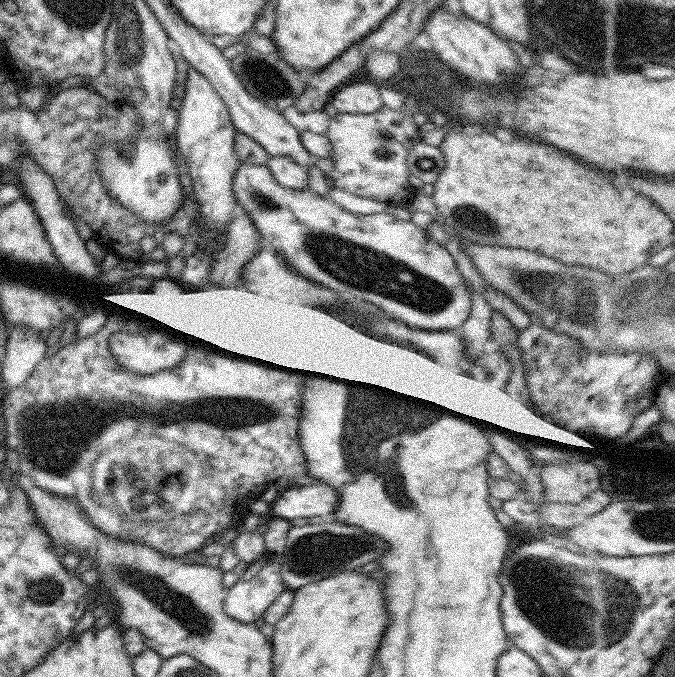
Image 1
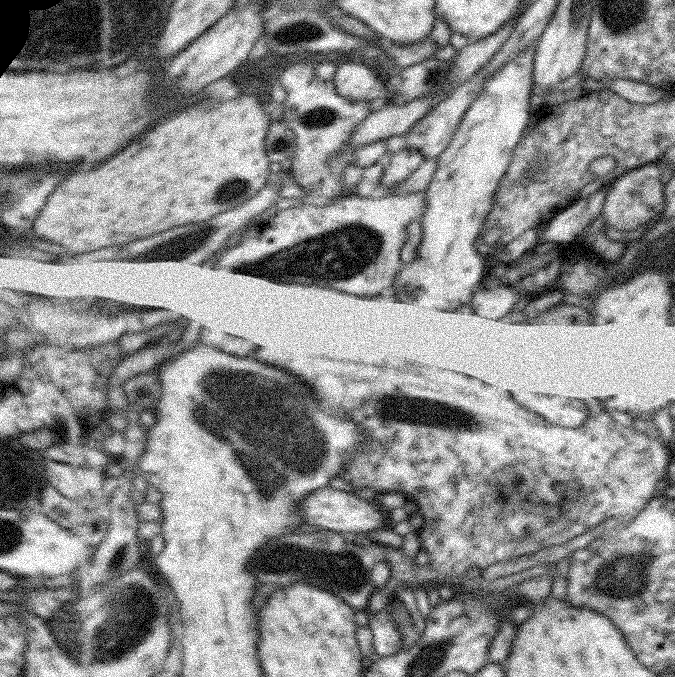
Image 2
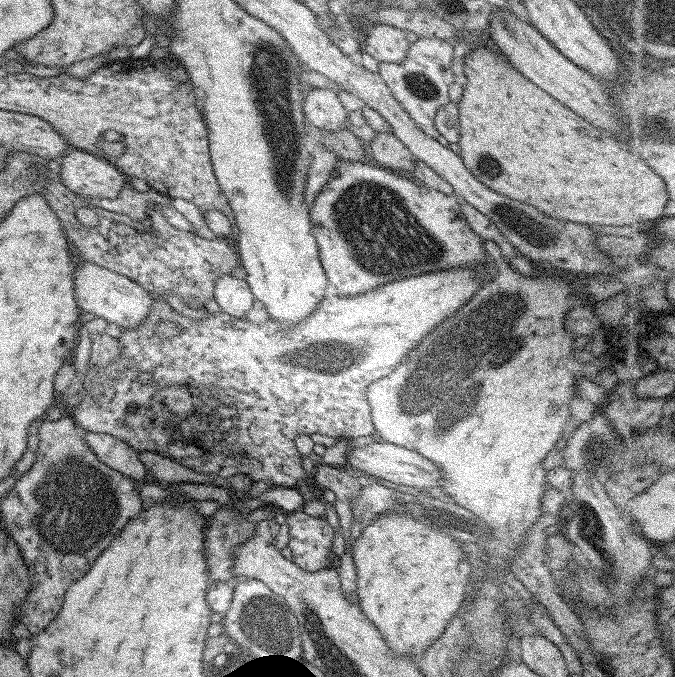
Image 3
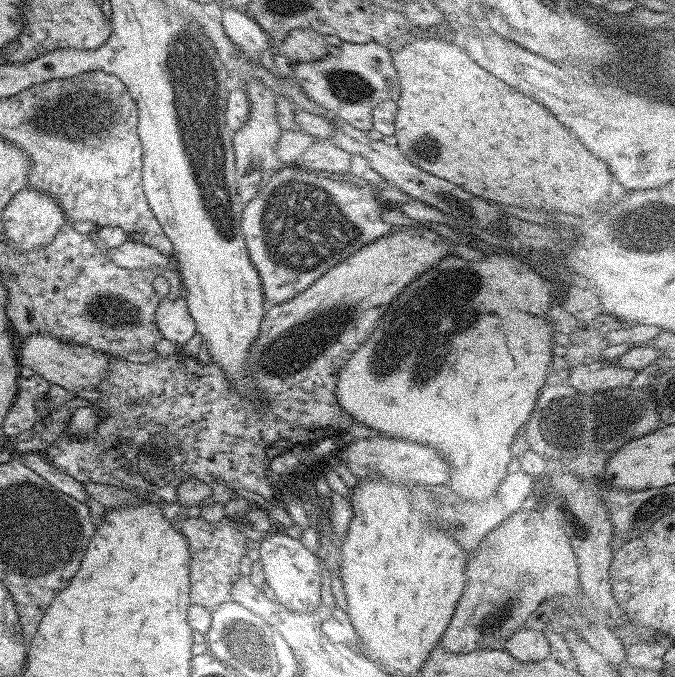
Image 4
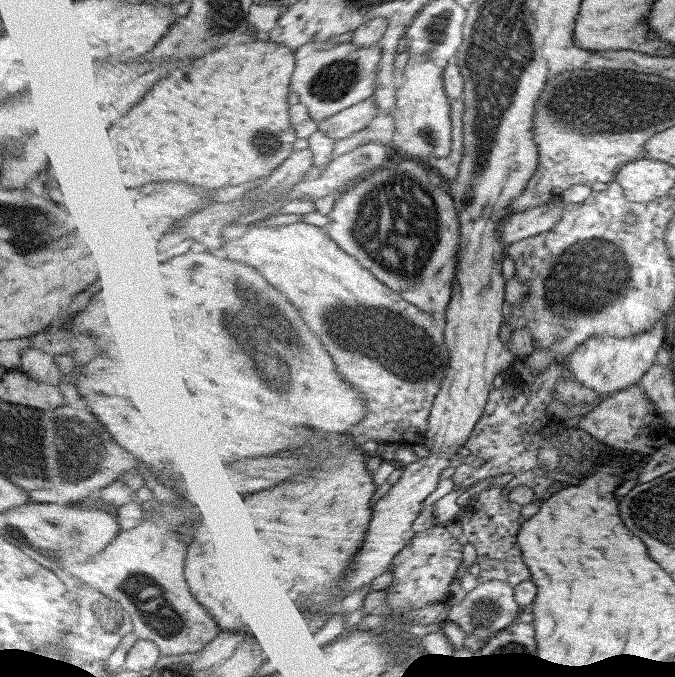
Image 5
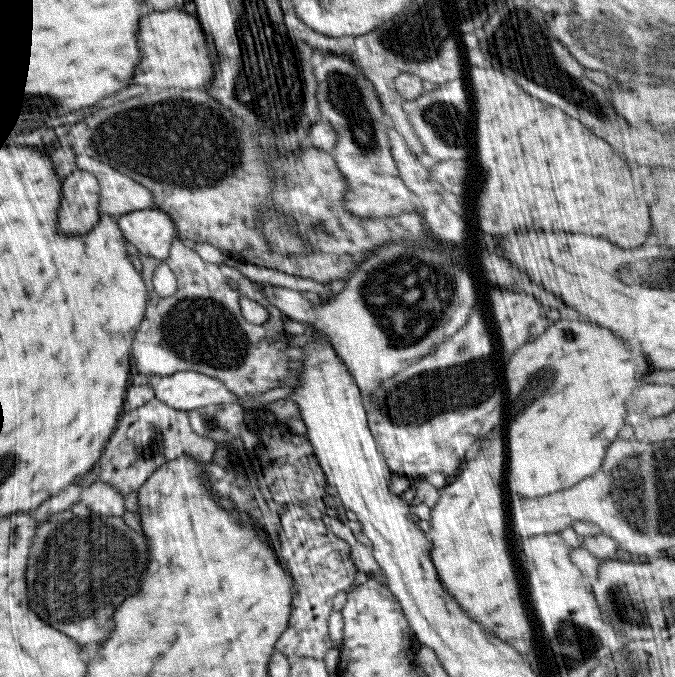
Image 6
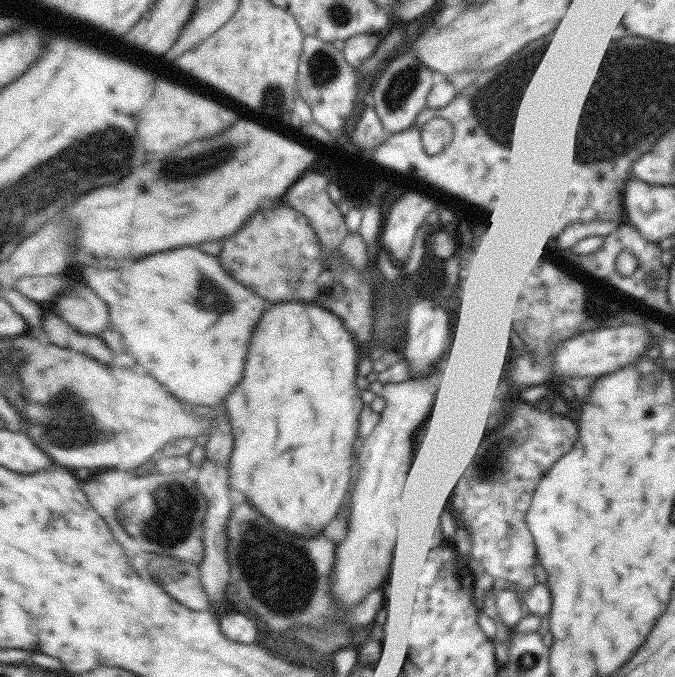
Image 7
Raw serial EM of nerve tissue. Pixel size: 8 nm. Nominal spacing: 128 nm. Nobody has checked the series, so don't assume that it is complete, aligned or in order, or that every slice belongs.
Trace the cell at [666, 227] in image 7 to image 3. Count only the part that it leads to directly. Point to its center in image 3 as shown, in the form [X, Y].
[87, 176]

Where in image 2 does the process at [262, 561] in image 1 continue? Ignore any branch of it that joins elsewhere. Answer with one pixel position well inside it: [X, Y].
[386, 635]

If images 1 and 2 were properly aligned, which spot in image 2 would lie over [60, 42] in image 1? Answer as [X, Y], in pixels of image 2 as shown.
[642, 57]

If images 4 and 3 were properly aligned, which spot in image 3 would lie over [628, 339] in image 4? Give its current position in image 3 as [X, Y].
[668, 349]

